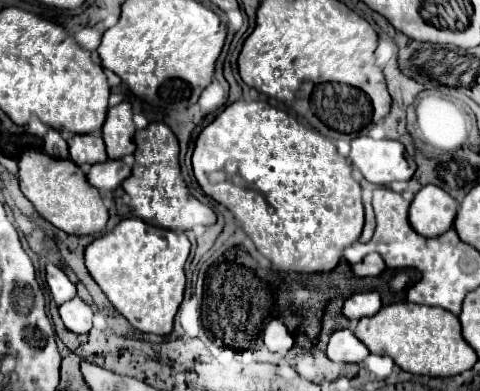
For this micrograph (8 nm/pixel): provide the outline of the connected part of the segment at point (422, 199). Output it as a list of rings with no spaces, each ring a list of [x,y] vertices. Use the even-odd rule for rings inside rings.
[[[425,185],[409,207],[409,223],[423,237],[435,237],[453,227],[457,203],[437,185]]]

